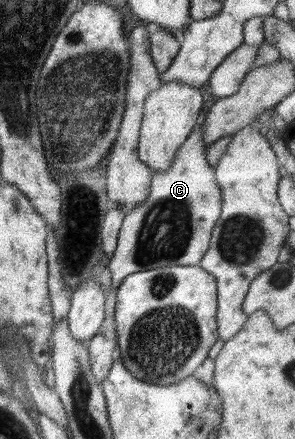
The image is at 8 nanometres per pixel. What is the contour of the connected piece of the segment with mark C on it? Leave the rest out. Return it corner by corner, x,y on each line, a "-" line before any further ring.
195,127
179,147
171,167
165,171
155,171
149,197
125,214
118,233
114,256
106,265
113,277
113,285
119,287
126,275
164,268
172,265
199,266
211,241
211,231
220,218
222,199
216,183
214,168
207,161
206,145
203,141
203,127

